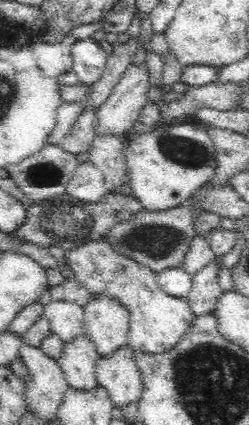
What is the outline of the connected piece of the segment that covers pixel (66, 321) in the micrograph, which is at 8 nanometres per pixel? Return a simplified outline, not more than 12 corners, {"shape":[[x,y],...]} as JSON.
{"shape":[[75,301],[44,306],[50,331],[63,341],[84,333],[84,306]]}

